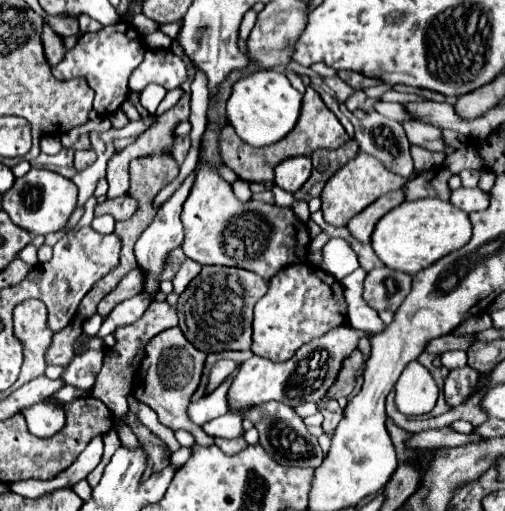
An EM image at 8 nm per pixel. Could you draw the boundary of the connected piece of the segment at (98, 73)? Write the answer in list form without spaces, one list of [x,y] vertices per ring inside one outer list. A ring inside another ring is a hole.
[[[116,22],[110,26],[104,26],[98,32],[82,34],[76,46],[68,50],[68,56],[64,56],[64,60],[52,68],[52,74],[58,80],[70,80],[76,76],[84,76],[88,84],[92,86],[92,90],[96,92],[94,108],[98,110],[98,114],[106,116],[106,114],[116,112],[126,100],[128,78],[132,70],[142,62],[144,52],[146,52],[146,46],[142,42],[142,36],[136,32],[136,28],[126,22]]]

